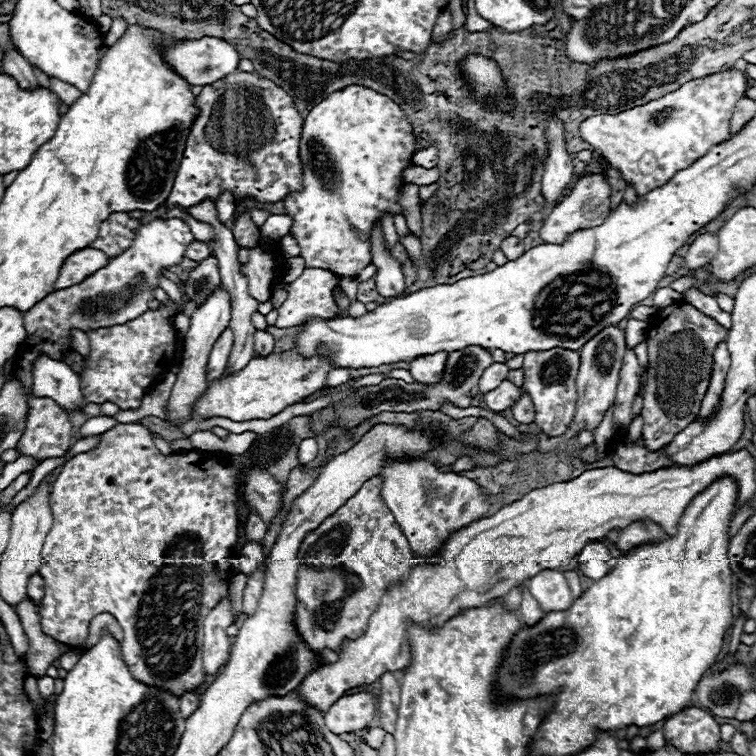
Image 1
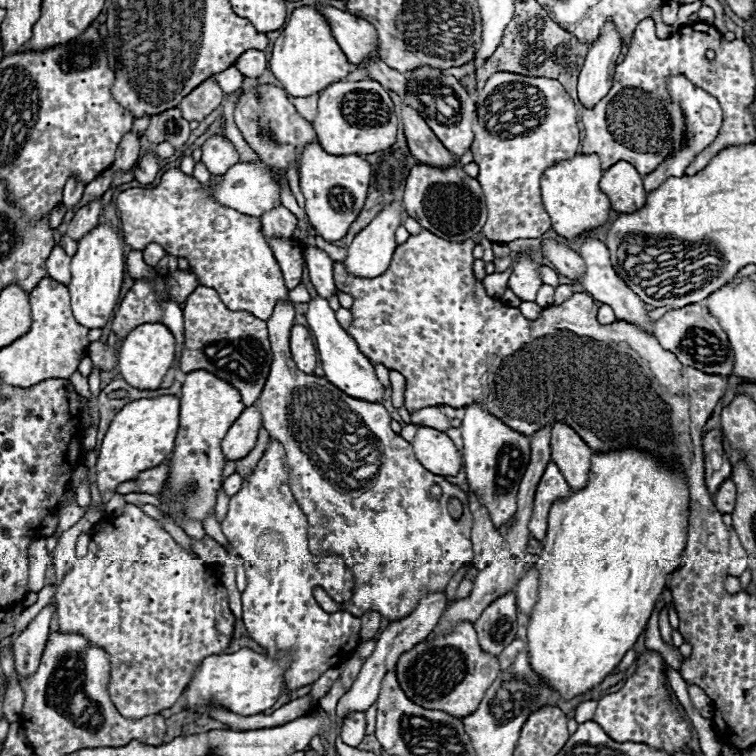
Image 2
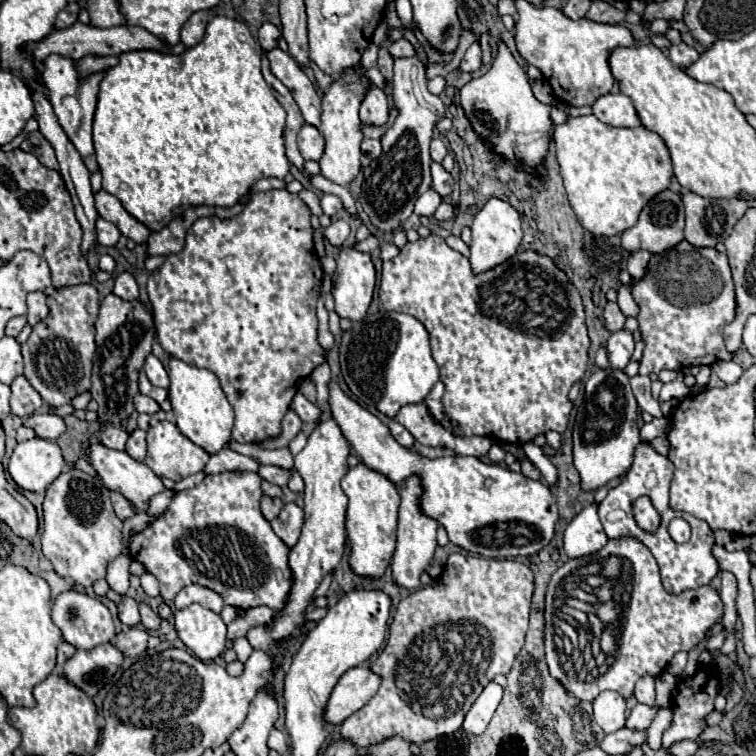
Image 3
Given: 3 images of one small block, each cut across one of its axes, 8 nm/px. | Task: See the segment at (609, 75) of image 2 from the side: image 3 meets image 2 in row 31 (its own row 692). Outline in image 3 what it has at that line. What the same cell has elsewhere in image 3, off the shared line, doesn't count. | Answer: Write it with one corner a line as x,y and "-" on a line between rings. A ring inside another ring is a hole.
604,690
596,700
594,700
594,722
606,732
612,734
626,724
626,702
618,692

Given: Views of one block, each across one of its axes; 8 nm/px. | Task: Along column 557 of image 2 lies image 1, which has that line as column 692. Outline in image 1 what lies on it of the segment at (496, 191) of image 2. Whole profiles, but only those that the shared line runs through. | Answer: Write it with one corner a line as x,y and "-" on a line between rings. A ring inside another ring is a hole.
732,68
710,74
632,110
592,116
580,124
580,138
598,150
606,162
620,172
622,180
636,190
638,198
642,198
650,190
664,186
678,170
688,168
694,160
704,156
710,146
730,138
734,106
746,90
748,78
740,70

